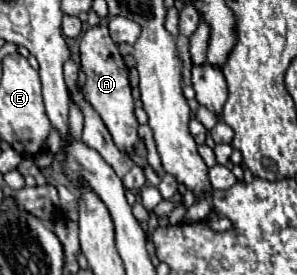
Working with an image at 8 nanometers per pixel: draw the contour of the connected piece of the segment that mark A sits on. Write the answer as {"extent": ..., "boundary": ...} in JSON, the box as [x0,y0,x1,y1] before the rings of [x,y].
{"extent":[80,21,138,153],"boundary":[[[106,21],[98,27],[90,27],[82,39],[80,39],[80,53],[82,53],[82,71],[86,73],[86,85],[84,93],[90,105],[94,105],[96,113],[102,117],[106,129],[110,131],[114,143],[124,153],[132,153],[134,145],[138,143],[138,121],[134,115],[134,99],[128,83],[128,69],[124,65],[124,59],[116,47],[116,43],[110,39]]]}

